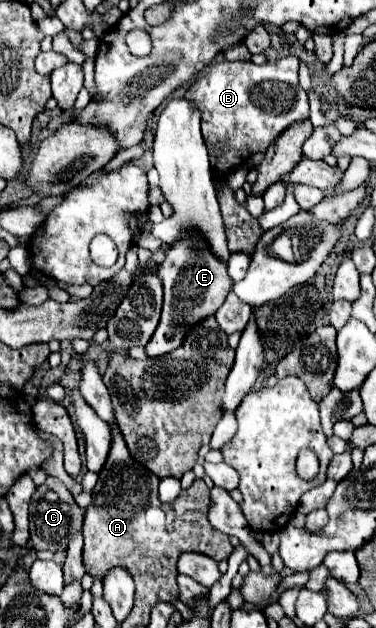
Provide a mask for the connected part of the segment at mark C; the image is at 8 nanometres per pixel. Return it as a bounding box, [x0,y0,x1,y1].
[30,478,82,550]

